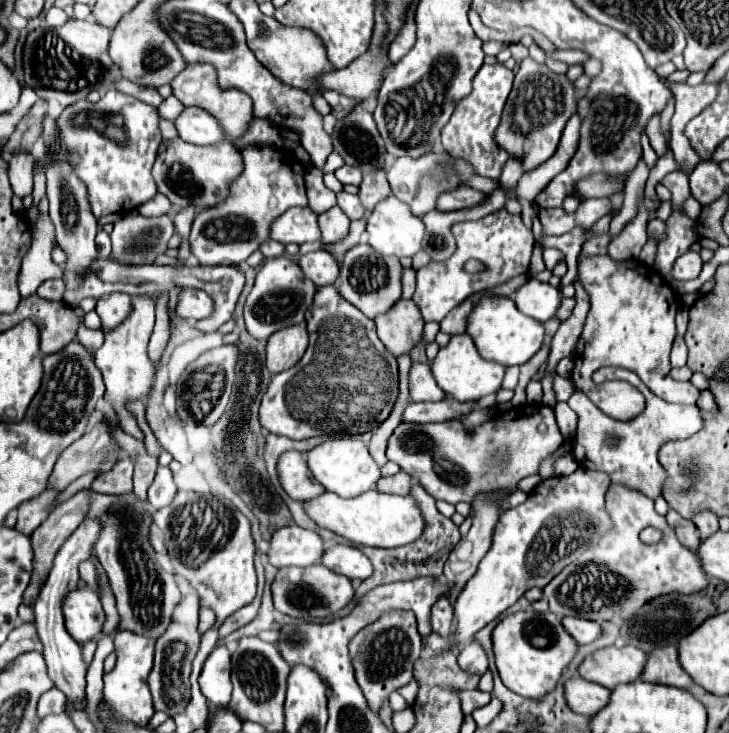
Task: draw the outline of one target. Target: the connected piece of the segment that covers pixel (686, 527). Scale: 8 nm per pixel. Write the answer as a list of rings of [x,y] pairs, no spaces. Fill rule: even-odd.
[[[669,509],[669,513],[667,513],[667,521],[671,523],[671,527],[675,527],[679,541],[681,541],[687,549],[697,551],[701,537],[699,537],[699,531],[697,531],[695,523],[689,521],[689,519],[683,519],[683,517],[681,517],[677,511],[673,511],[673,509]]]

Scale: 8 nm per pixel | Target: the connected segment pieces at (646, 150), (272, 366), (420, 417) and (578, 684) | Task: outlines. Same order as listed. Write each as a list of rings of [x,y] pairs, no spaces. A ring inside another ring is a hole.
[[[643,133],[643,137],[641,137],[641,145],[643,145],[643,161],[647,163],[647,167],[649,167],[649,169],[653,169],[659,157],[653,153],[653,149],[651,149],[649,139],[647,139],[647,135],[645,135],[645,133]]]
[[[291,325],[273,333],[267,341],[267,369],[269,373],[281,373],[291,369],[305,353],[309,343],[305,325]]]
[[[437,401],[437,403],[407,403],[401,415],[401,423],[433,423],[443,419],[453,419],[455,415],[465,415],[473,409],[473,403],[455,403],[453,401]]]
[[[571,677],[565,683],[565,699],[575,713],[593,717],[603,707],[607,707],[607,703],[611,699],[611,691],[603,685],[591,683],[587,679]]]

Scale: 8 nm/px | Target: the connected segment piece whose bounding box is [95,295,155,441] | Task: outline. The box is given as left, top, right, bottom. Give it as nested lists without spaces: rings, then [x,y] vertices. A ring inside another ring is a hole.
[[[133,295],[129,317],[123,323],[119,323],[117,327],[103,331],[105,341],[95,351],[95,363],[101,369],[101,375],[103,375],[103,381],[107,387],[105,397],[113,403],[113,409],[121,419],[121,429],[139,441],[145,441],[145,435],[137,427],[135,417],[125,409],[125,401],[127,399],[143,399],[151,387],[153,367],[147,357],[147,341],[149,341],[153,323],[155,323],[155,303],[151,301],[151,295]]]

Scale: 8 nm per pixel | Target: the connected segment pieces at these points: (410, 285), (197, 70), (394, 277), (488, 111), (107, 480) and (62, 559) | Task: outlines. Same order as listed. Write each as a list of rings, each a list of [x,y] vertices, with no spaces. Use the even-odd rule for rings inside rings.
[[[405,269],[403,271],[403,297],[409,299],[415,293],[415,271]]]
[[[195,63],[189,65],[185,71],[181,71],[173,81],[173,95],[183,103],[183,105],[197,105],[205,111],[209,111],[211,115],[219,117],[219,121],[223,123],[223,129],[227,131],[227,139],[235,141],[237,137],[241,137],[247,131],[249,121],[253,119],[251,115],[251,99],[247,99],[247,95],[243,95],[243,91],[239,89],[221,89],[217,83],[217,75],[215,69],[207,63]]]
[[[361,243],[351,247],[341,263],[339,293],[351,305],[355,305],[363,315],[375,319],[387,313],[401,299],[401,263],[395,257],[381,257],[371,245]]]
[[[501,63],[483,65],[473,79],[473,91],[457,103],[449,123],[441,131],[441,141],[445,151],[455,159],[467,161],[477,175],[487,179],[499,179],[503,165],[509,159],[509,155],[495,145],[493,131],[499,125],[501,111],[511,91],[511,85],[513,85],[513,71],[509,71],[505,65]]]
[[[121,457],[113,471],[107,471],[107,475],[99,475],[93,481],[91,489],[105,495],[121,495],[133,491],[133,461],[129,457]]]
[[[81,523],[77,527],[77,531],[63,543],[63,547],[59,549],[59,555],[55,557],[51,575],[49,575],[47,583],[43,585],[43,589],[39,593],[39,599],[35,601],[35,607],[33,607],[33,611],[35,611],[35,627],[37,627],[37,635],[39,635],[41,643],[43,643],[43,655],[45,655],[49,673],[51,673],[51,677],[55,681],[55,687],[61,689],[71,701],[67,711],[83,709],[83,687],[85,687],[87,667],[85,667],[85,663],[81,659],[79,643],[75,643],[75,639],[71,639],[71,635],[65,629],[63,601],[71,591],[75,591],[79,587],[79,571],[77,571],[77,567],[79,567],[81,561],[85,561],[93,553],[91,539],[95,539],[95,535],[99,535],[99,527],[95,527],[95,523]]]

